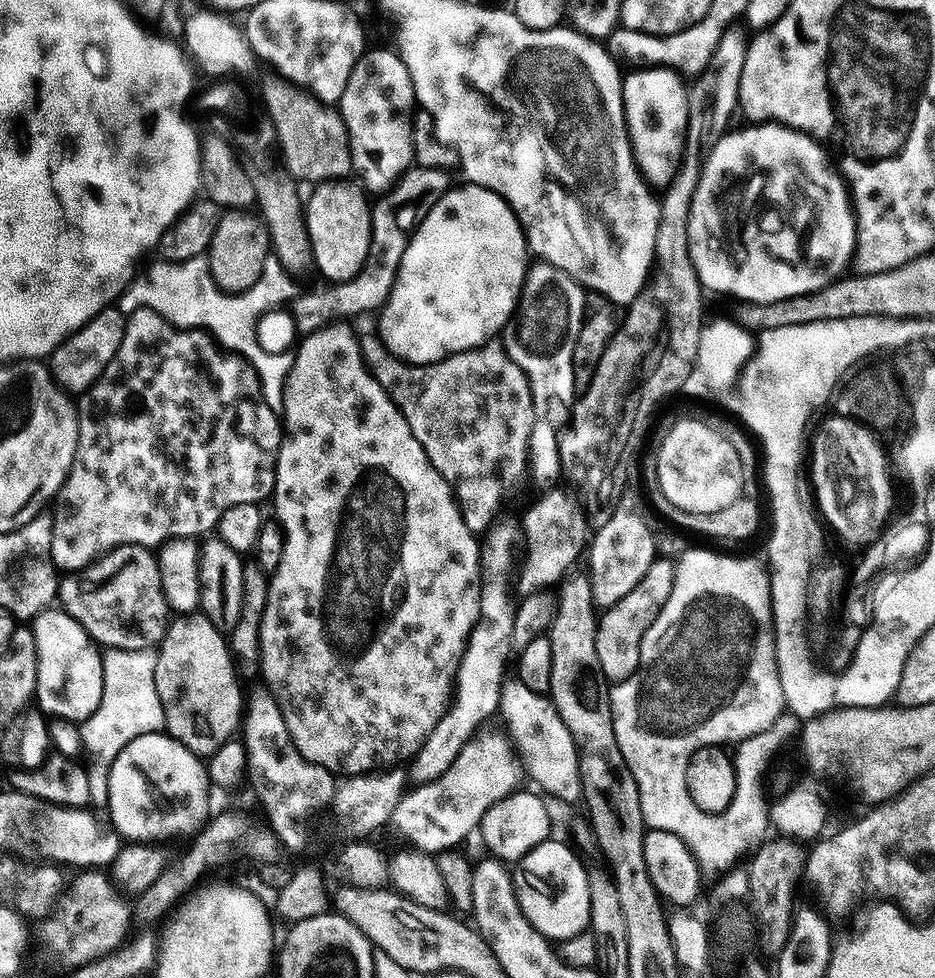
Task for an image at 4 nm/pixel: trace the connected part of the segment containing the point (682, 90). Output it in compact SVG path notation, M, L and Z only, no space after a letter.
M646 68L630 72L622 80L624 99L624 121L628 127L628 137L632 143L632 153L640 175L653 189L667 189L675 176L678 176L680 157L684 154L684 135L688 125L688 88L685 81L670 68Z

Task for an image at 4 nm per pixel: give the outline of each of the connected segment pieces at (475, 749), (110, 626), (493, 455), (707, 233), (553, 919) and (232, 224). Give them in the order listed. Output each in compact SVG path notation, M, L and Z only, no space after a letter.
M501 735L502 737L479 736L469 739L468 743L462 746L462 750L454 758L454 762L450 762L446 774L405 791L398 806L394 806L390 828L393 828L408 843L405 845L411 846L417 852L429 854L455 849L471 832L473 835L479 829L481 818L494 802L517 791L519 784L516 783L519 782L520 776L522 780L522 768L511 743L503 735Z
M120 544L80 571L65 575L58 584L58 604L105 649L155 649L170 623L153 549L137 544Z
M376 334L361 335L359 341L364 365L378 386L386 390L394 406L398 406L406 422L410 422L410 430L414 430L414 438L422 442L422 450L426 450L426 458L430 458L434 470L438 470L452 487L452 495L460 505L462 522L466 522L471 532L487 533L501 515L500 503L504 495L526 474L528 439L534 426L534 402L526 374L518 362L504 353L503 343L496 338L469 352L459 352L433 364L407 364L397 358Z
M756 122L751 126L752 128L740 128L735 130L729 130L724 133L722 139L720 139L715 146L708 152L707 158L704 159L704 165L700 168L700 177L698 178L698 186L694 188L694 198L692 199L692 205L690 206L690 218L688 219L688 241L690 242L690 258L694 262L694 270L698 274L701 285L705 289L708 288L712 292L725 292L728 296L737 296L735 299L740 302L778 302L782 298L794 298L798 294L810 294L811 292L817 292L822 290L822 286L826 286L833 278L839 278L845 275L846 268L844 266L849 265L850 259L853 257L855 251L855 217L850 205L850 198L846 189L846 185L839 175L833 174L832 177L827 180L828 176L828 164L830 168L830 162L824 158L826 152L823 147L812 137L805 135L804 132L795 132L792 128L786 128L782 124L774 124L771 122Z
M549 838L534 846L530 854L523 856L514 868L516 901L524 911L524 917L549 941L559 942L577 936L589 927L590 886L588 868L571 847L567 848L557 838Z
M225 211L218 222L218 230L214 230L206 255L212 280L220 291L229 294L246 291L248 287L253 286L258 281L259 275L262 274L264 263L270 256L269 236L264 221L256 214L251 216L248 212Z

